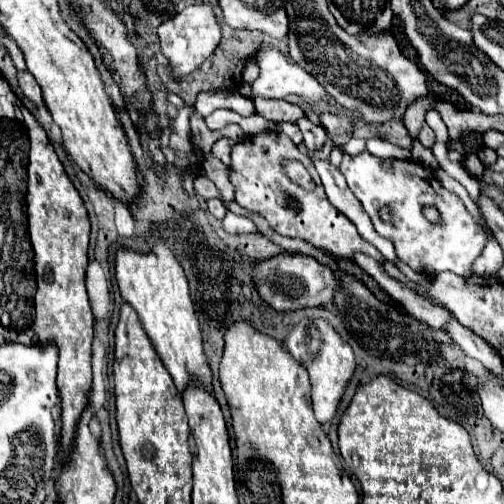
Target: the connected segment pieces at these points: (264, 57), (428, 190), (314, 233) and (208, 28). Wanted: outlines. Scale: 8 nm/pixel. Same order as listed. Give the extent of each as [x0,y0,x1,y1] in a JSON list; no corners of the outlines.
[[253,49,327,105],[339,151,487,277],[231,131,385,263],[159,3,221,79]]

